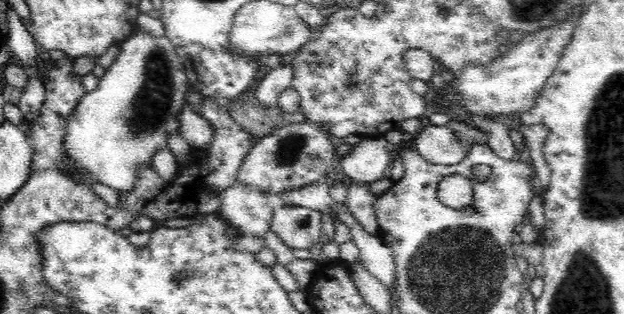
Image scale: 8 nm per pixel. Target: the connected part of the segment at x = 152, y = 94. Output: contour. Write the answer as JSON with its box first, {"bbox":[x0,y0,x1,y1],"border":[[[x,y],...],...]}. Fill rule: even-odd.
{"bbox":[64,30,189,194],"border":[[[138,30],[120,46],[119,55],[98,86],[84,94],[67,120],[64,137],[65,158],[75,164],[77,170],[93,176],[97,182],[110,186],[118,194],[132,192],[138,182],[138,166],[152,164],[152,158],[168,146],[168,134],[180,134],[180,112],[185,105],[185,94],[189,89],[188,77],[184,74],[183,61],[175,51],[171,40],[156,37]]]}

